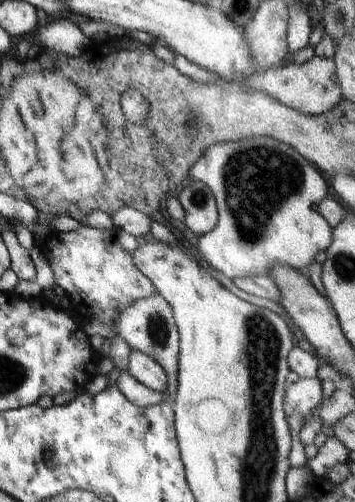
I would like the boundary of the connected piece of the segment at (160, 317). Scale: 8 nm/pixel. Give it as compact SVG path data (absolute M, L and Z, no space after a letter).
M155 291L155 295L139 299L139 301L131 303L129 307L125 307L121 311L121 317L119 317L117 325L113 325L113 332L102 328L96 320L92 320L89 323L88 329L94 334L101 332L106 336L111 336L112 334L119 335L127 342L130 349L145 353L145 355L154 359L159 365L162 365L165 373L167 373L165 395L168 401L172 402L178 385L179 334L171 305L163 299L163 296Z

